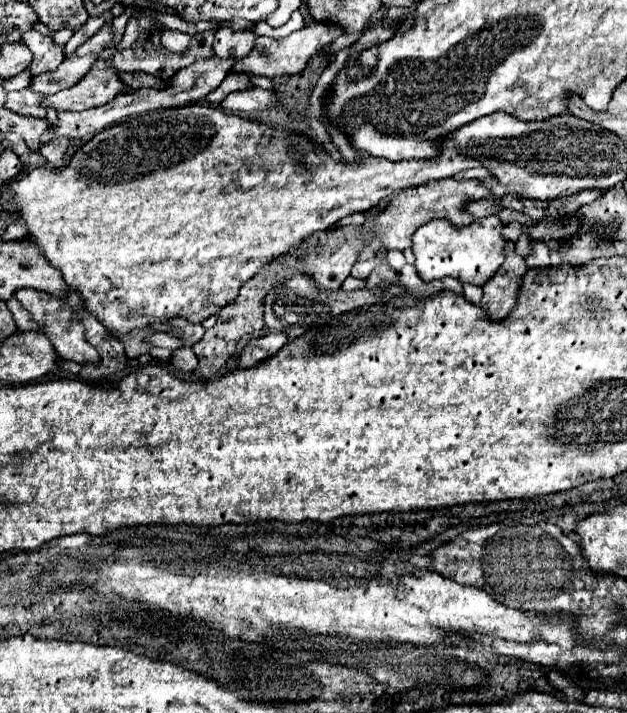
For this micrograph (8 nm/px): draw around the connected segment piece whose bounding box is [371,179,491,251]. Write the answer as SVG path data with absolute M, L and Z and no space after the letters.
M439 179L439 181L429 181L425 185L411 187L411 189L405 189L401 193L397 193L397 197L393 197L391 203L373 219L371 231L381 241L381 247L385 251L391 251L391 249L405 251L407 247L411 247L411 235L421 225L429 223L431 219L447 219L455 227L463 227L463 225L469 225L471 221L475 221L465 211L465 203L469 199L485 199L489 195L491 195L491 191L487 187L483 187L479 181L473 181L473 179L461 179L461 181L457 181L457 179Z

